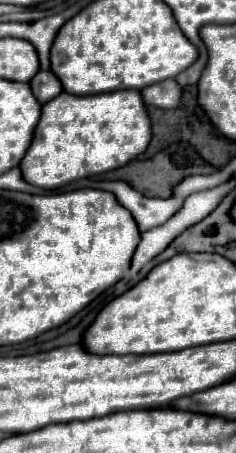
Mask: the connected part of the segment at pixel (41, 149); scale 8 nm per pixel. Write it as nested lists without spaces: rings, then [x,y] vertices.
[[[117,90],[95,96],[61,92],[41,106],[41,118],[19,168],[25,182],[43,190],[57,190],[69,182],[125,166],[145,152],[149,140],[151,120],[141,100],[141,92]]]

